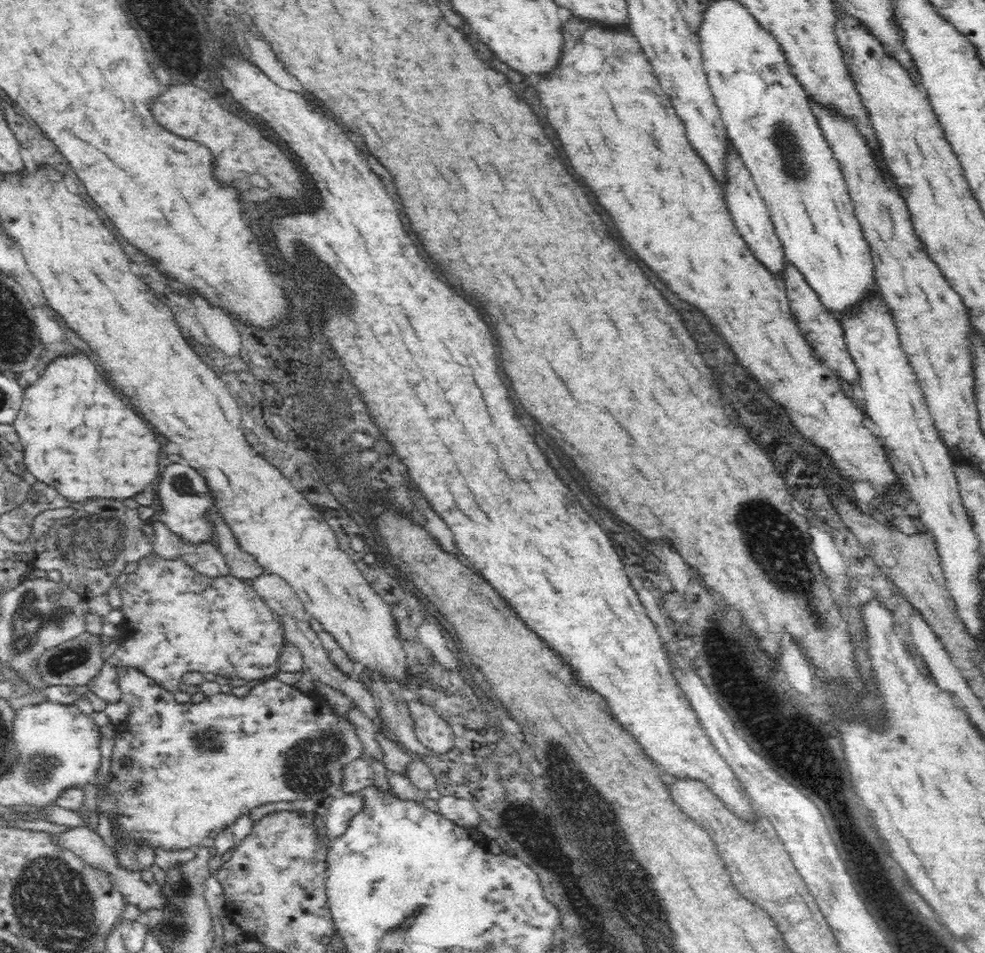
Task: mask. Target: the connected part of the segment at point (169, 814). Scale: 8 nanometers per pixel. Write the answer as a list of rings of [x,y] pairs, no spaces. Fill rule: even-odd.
[[[120,667],[117,673],[121,700],[128,705],[130,710],[130,716],[128,716],[126,724],[117,729],[126,728],[122,734],[130,734],[132,738],[130,740],[116,739],[109,763],[110,776],[104,784],[96,788],[96,811],[102,818],[106,818],[110,822],[110,832],[112,832],[112,838],[116,840],[117,845],[131,848],[134,854],[137,854],[137,851],[142,850],[142,848],[150,848],[150,850],[154,851],[164,850],[164,852],[183,852],[191,850],[191,848],[198,848],[212,832],[216,832],[216,830],[225,831],[227,827],[232,828],[236,820],[240,820],[242,816],[250,816],[258,808],[268,806],[268,804],[292,801],[307,801],[315,804],[330,795],[338,795],[342,782],[339,770],[344,764],[352,762],[353,758],[362,756],[363,744],[360,743],[360,740],[358,740],[352,727],[348,725],[344,717],[339,718],[327,708],[319,709],[312,698],[304,696],[294,686],[276,679],[276,676],[252,683],[250,694],[244,697],[218,693],[196,704],[180,704],[176,702],[174,691],[165,689],[156,680],[152,679],[150,675],[137,668]],[[124,756],[132,756],[136,760],[136,768],[134,770],[125,770],[125,768],[120,766],[120,760]]]

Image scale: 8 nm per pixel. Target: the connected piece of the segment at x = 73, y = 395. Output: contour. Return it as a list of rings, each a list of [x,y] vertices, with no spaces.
[[[80,358],[74,364],[68,364],[70,360],[62,362],[62,364],[50,364],[45,367],[46,372],[42,375],[38,382],[32,386],[28,386],[24,390],[24,402],[21,411],[19,412],[16,420],[13,422],[15,433],[19,438],[17,447],[21,450],[20,460],[24,462],[24,470],[37,480],[37,483],[45,484],[47,487],[53,488],[64,500],[72,504],[88,503],[90,500],[102,500],[103,502],[126,502],[136,498],[138,494],[142,494],[145,489],[149,489],[149,485],[158,478],[158,456],[160,456],[160,444],[154,440],[154,432],[148,428],[148,424],[134,412],[130,410],[116,394],[114,390],[106,384],[106,380],[98,374],[98,370],[94,368],[92,362]]]

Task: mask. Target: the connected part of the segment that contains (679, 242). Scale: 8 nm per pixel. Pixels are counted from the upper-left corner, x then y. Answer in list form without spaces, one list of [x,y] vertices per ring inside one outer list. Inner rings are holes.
[[[572,14],[562,24],[562,50],[558,62],[550,72],[534,78],[538,78],[536,90],[542,98],[546,118],[552,128],[556,128],[562,144],[568,146],[566,152],[570,162],[574,162],[572,166],[580,176],[590,180],[588,186],[598,194],[600,204],[612,214],[618,228],[622,228],[620,232],[624,238],[634,244],[632,250],[636,250],[654,272],[666,278],[674,292],[702,308],[726,334],[730,344],[744,344],[734,346],[744,366],[760,376],[758,380],[764,390],[786,406],[794,424],[808,438],[830,452],[844,474],[870,480],[878,488],[892,482],[890,464],[886,460],[889,452],[883,445],[880,448],[880,439],[872,438],[870,432],[862,428],[864,415],[838,388],[840,378],[836,378],[835,371],[828,372],[826,365],[822,366],[815,350],[805,341],[791,315],[783,277],[758,260],[738,234],[724,200],[724,184],[714,178],[702,156],[692,148],[684,122],[676,114],[672,100],[662,92],[656,72],[646,60],[636,36],[630,34],[630,28],[602,26],[596,20]]]

